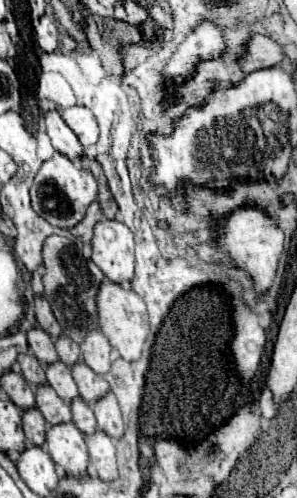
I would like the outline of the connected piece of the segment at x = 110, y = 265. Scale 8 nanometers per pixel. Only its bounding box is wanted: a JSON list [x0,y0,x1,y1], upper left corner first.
[92,219,134,283]

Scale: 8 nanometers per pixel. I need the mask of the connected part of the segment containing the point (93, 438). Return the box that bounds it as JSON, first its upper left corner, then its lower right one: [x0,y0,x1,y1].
[84,431,118,481]

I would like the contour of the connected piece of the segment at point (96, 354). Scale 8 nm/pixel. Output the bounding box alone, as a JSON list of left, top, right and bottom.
[80,329,110,375]

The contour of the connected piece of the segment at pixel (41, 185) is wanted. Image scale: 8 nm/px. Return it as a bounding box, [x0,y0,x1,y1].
[30,151,98,229]

